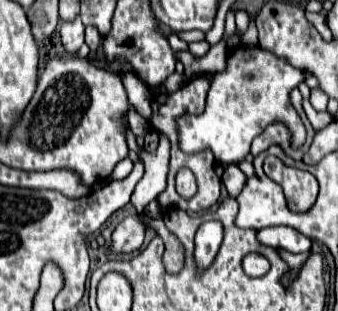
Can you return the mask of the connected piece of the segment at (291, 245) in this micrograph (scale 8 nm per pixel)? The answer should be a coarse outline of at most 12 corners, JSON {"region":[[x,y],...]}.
{"region":[[267,227],[257,239],[289,253],[309,251],[313,241],[291,227]]}

